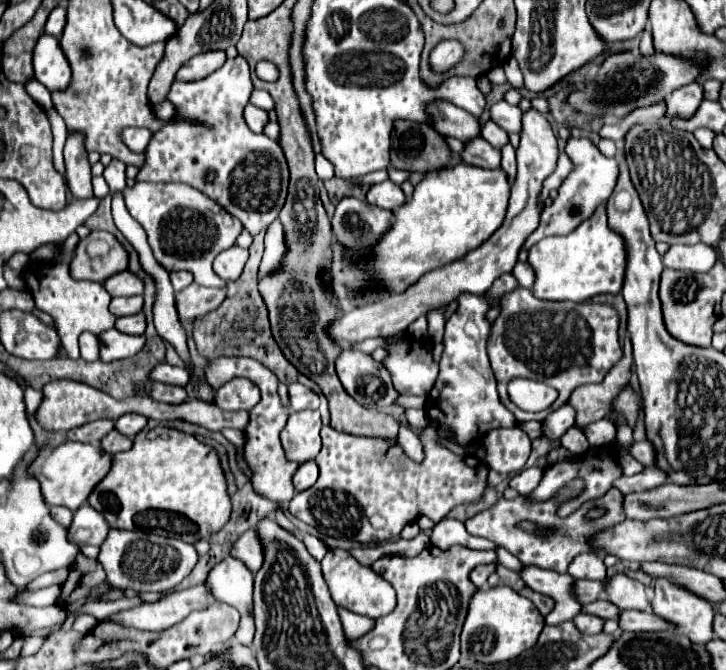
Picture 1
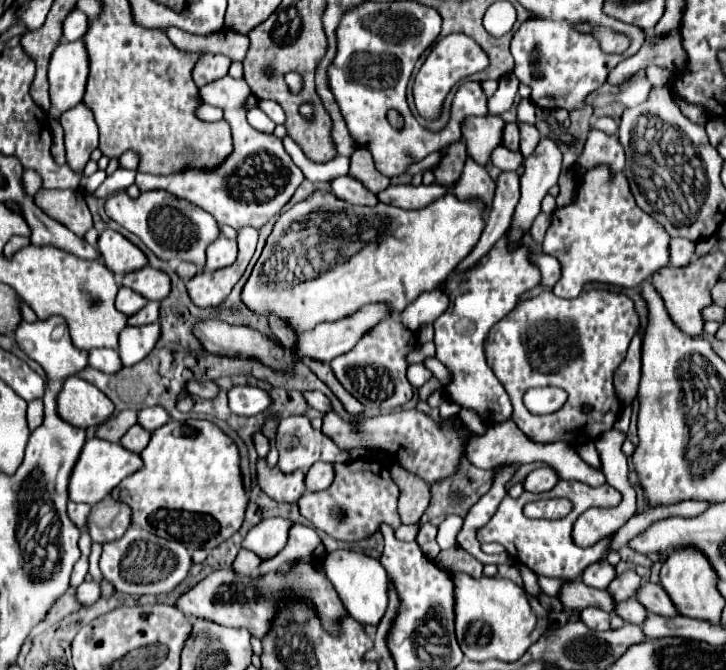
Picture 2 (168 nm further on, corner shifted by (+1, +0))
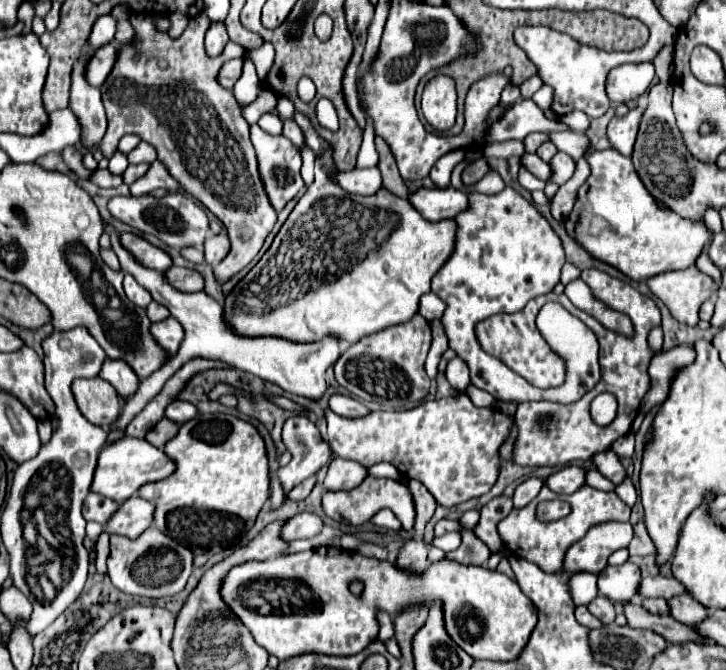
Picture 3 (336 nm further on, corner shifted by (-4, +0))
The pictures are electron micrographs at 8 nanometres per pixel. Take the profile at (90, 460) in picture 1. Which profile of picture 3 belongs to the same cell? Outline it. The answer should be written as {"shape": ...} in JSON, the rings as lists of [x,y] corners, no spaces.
{"shape":[[[122,437],[120,441],[104,447],[104,451],[100,453],[92,491],[122,503],[124,499],[130,499],[142,485],[166,479],[174,471],[176,471],[176,465],[172,463],[172,459],[168,459],[168,455],[164,455],[164,449],[150,445],[146,439]]]}

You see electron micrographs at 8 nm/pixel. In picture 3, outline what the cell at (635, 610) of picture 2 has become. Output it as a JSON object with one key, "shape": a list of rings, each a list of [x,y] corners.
{"shape":[[[644,599],[644,603],[642,603],[644,607],[648,607],[648,611],[652,611],[652,613],[660,613],[660,615],[666,615],[668,613],[668,601],[666,599]]]}

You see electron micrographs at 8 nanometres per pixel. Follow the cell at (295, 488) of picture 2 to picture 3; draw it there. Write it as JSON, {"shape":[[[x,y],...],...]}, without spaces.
{"shape":[[[308,477],[304,483],[300,483],[298,487],[294,487],[288,497],[290,497],[292,501],[302,501],[302,499],[306,499],[306,495],[312,491],[314,483],[316,483],[316,477]]]}

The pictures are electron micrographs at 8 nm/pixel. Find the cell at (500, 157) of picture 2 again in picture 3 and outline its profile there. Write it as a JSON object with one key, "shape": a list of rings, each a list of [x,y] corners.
{"shape":[[[526,153],[526,155],[520,159],[520,163],[526,165],[526,169],[528,169],[532,175],[536,175],[538,179],[542,179],[542,181],[548,181],[548,179],[552,177],[552,167],[550,167],[548,163],[544,163],[542,159],[538,159],[538,155]]]}

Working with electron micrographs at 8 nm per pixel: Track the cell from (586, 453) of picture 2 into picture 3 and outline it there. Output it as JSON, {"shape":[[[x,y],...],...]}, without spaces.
{"shape":[[[614,451],[598,453],[598,455],[594,457],[594,463],[596,463],[598,471],[600,471],[604,477],[608,477],[614,485],[622,483],[622,481],[628,477],[628,475],[626,475],[626,469],[622,467],[622,463],[618,461],[618,457],[616,457]]]}

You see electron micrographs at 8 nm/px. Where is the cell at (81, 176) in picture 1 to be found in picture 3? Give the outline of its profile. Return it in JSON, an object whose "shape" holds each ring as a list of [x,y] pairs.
{"shape":[[[86,45],[72,71],[72,89],[70,89],[70,109],[74,111],[74,115],[82,125],[84,145],[98,145],[106,133],[106,113],[100,89],[92,87],[86,79],[86,67],[92,55],[94,49]]]}

